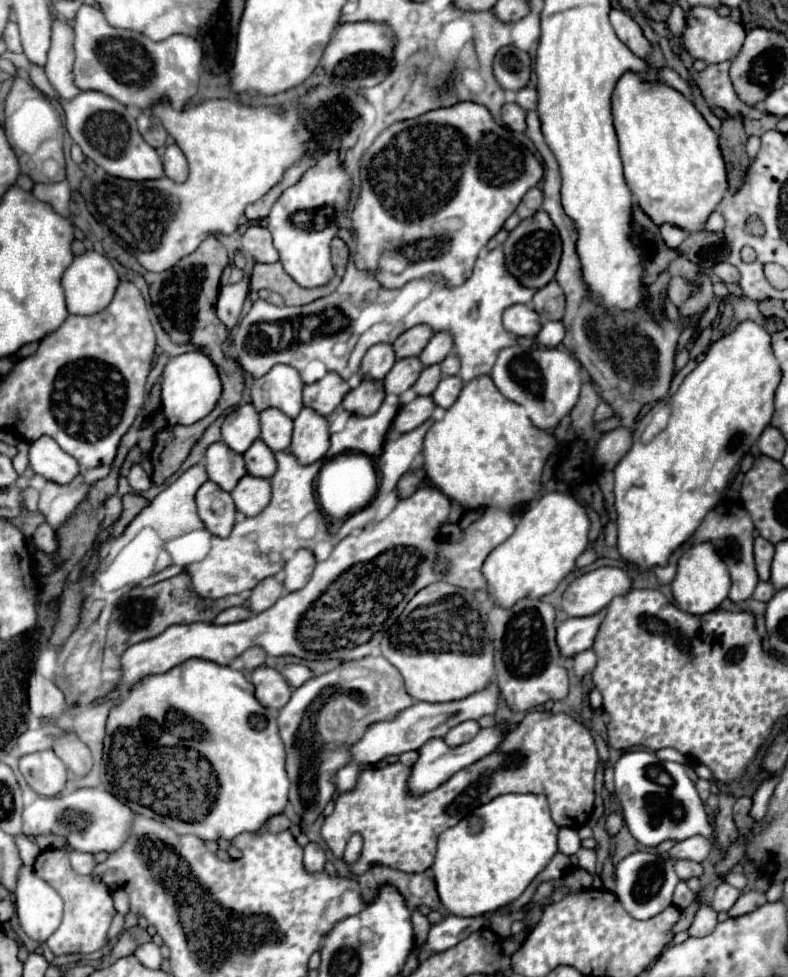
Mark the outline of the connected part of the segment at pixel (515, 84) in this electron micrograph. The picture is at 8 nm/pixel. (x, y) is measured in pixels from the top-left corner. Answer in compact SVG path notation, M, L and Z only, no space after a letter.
M505 46L495 56L493 72L501 88L519 92L521 88L527 86L529 76L531 76L529 54L515 46Z

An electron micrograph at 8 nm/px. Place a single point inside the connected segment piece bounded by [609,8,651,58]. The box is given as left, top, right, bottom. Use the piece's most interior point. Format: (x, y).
(629, 33)

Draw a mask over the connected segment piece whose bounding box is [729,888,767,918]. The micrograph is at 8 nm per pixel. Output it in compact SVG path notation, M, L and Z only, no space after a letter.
M749 890L749 892L745 892L745 894L741 894L739 896L739 900L735 902L735 906L729 910L729 916L743 916L743 914L749 914L749 912L753 912L755 908L759 908L759 906L763 906L767 902L767 898L765 898L765 892L759 892L759 890Z

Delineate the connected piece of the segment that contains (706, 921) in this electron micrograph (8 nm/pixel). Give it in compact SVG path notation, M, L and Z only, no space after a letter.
M701 904L687 932L689 936L707 936L715 930L715 926L717 926L717 912L709 904Z

